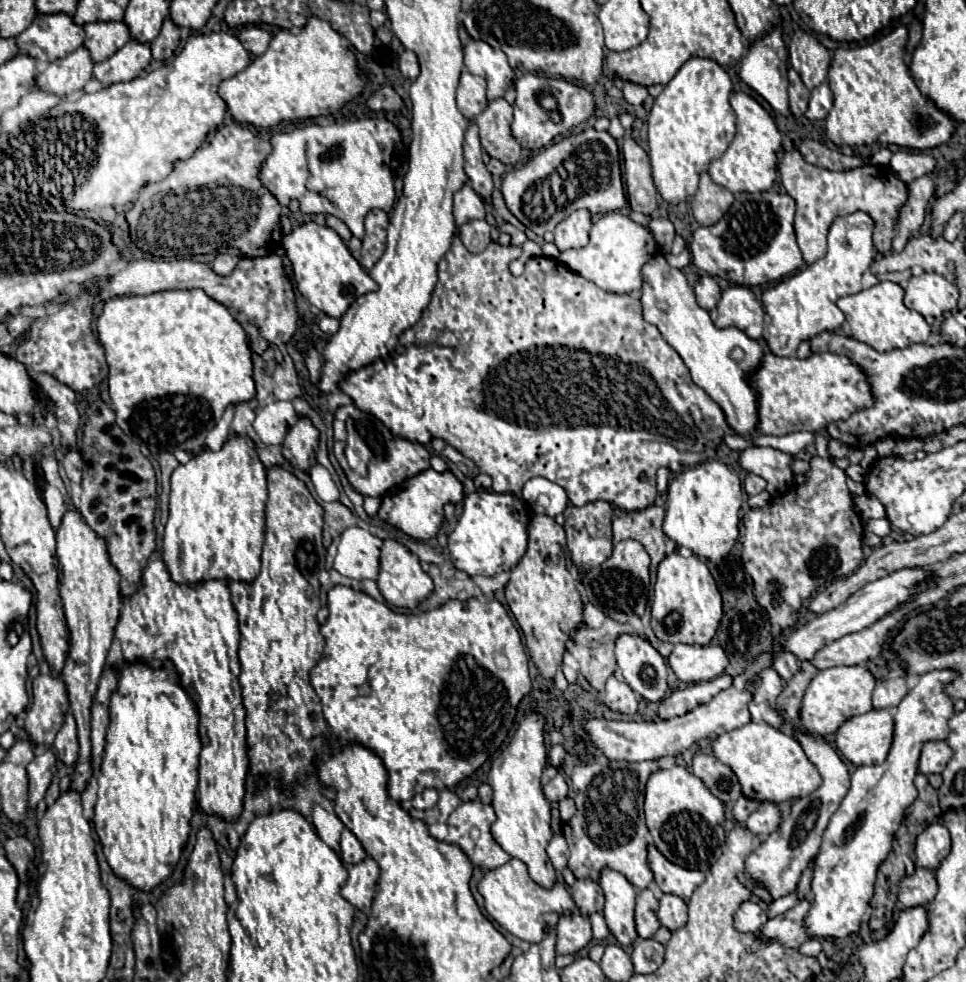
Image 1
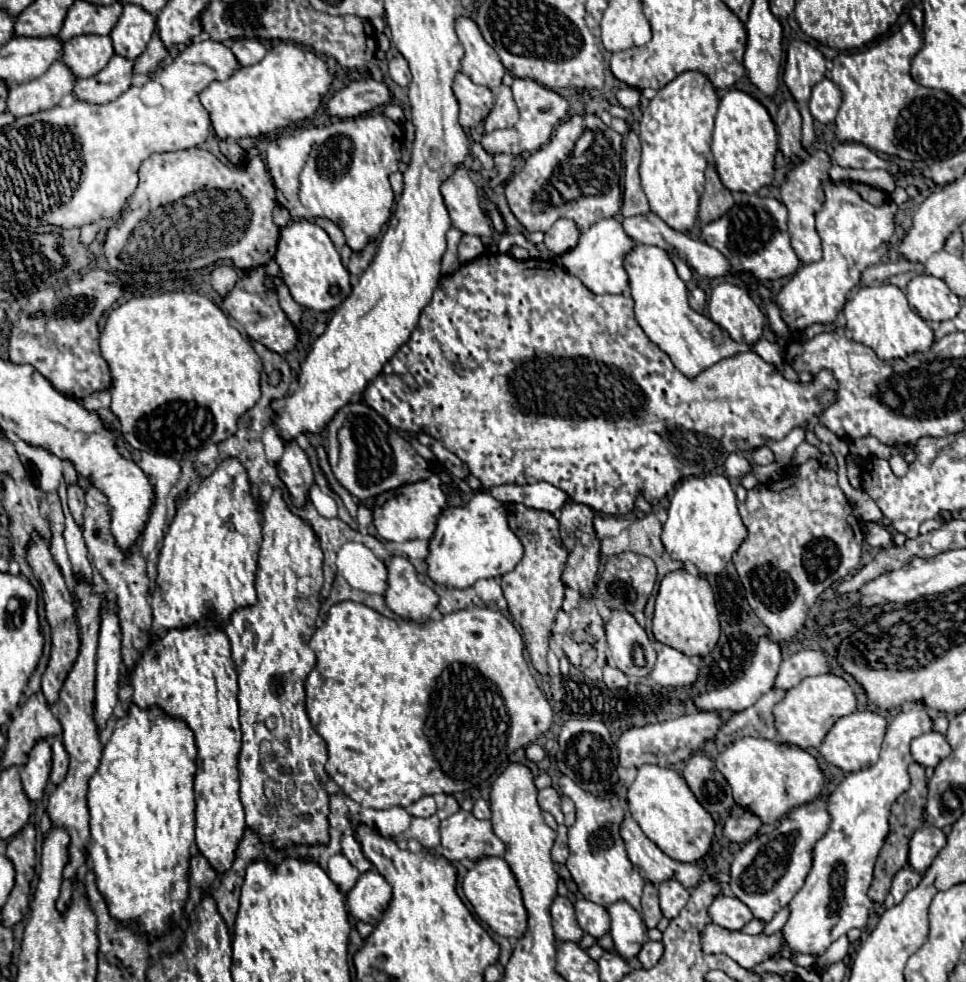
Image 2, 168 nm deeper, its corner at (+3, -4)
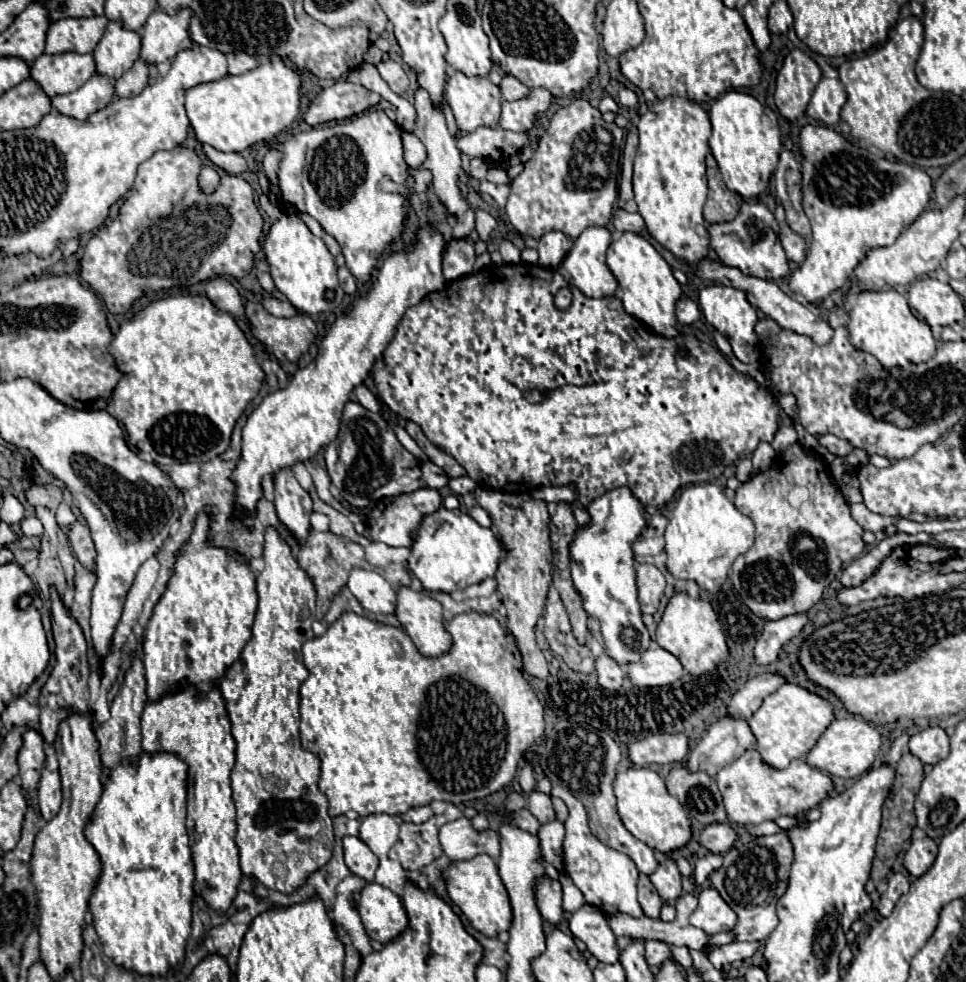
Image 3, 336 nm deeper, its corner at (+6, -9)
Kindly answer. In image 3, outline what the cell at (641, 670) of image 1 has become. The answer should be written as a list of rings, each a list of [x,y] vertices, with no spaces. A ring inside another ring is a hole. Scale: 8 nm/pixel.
[[[620,487],[594,499],[594,503],[588,507],[588,513],[592,523],[588,527],[580,527],[574,543],[570,545],[572,581],[578,593],[584,597],[592,635],[596,637],[596,631],[602,635],[604,653],[618,665],[636,663],[652,643],[640,617],[634,553],[630,547],[646,525],[642,515],[644,509],[626,487]]]

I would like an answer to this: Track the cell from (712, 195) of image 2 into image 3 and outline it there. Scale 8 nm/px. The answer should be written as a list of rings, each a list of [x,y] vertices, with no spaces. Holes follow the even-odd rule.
[[[712,155],[706,157],[706,173],[708,173],[708,201],[704,205],[706,223],[724,223],[734,219],[734,215],[738,213],[736,193],[724,185],[722,173]]]

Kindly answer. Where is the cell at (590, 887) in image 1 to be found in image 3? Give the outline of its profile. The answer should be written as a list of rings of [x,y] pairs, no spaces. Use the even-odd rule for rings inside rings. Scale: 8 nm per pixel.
[[[582,905],[576,913],[570,915],[570,931],[576,939],[580,939],[588,951],[602,963],[618,961],[616,937],[610,931],[610,925],[602,911],[592,905]]]

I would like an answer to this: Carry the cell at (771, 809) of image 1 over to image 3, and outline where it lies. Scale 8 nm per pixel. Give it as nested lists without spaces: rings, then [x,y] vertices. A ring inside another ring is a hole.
[[[712,823],[702,831],[700,843],[712,853],[728,853],[738,839],[738,833],[730,823]]]

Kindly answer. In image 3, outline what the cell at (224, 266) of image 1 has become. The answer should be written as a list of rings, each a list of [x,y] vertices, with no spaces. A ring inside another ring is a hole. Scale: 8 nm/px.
[[[214,277],[206,285],[206,295],[218,307],[220,311],[228,311],[234,317],[238,317],[244,323],[244,309],[242,309],[242,299],[236,291],[236,287],[224,279],[224,277]]]

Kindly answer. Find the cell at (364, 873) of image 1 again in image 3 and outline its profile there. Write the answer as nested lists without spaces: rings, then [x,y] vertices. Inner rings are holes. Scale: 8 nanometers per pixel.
[[[368,883],[358,893],[356,911],[368,937],[380,943],[398,937],[408,925],[408,917],[400,897],[378,883]]]

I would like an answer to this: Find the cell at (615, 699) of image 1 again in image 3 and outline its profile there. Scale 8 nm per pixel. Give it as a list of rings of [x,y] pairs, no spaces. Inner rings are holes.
[[[600,655],[596,659],[596,673],[598,673],[598,683],[604,689],[620,689],[622,681],[624,681],[624,673],[622,667],[618,663],[614,663],[614,659],[610,659],[608,655]]]

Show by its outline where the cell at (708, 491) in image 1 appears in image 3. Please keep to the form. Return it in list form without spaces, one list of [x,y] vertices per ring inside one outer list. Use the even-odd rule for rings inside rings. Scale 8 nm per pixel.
[[[714,483],[692,485],[680,493],[666,527],[666,567],[678,579],[694,579],[702,589],[714,593],[722,587],[734,559],[754,543],[754,523],[742,515]]]

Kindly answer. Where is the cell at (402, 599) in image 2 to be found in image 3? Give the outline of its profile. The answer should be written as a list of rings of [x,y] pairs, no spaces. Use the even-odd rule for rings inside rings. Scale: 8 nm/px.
[[[400,587],[396,593],[396,617],[410,635],[418,651],[426,657],[438,657],[450,649],[450,635],[442,623],[442,605],[410,587]]]

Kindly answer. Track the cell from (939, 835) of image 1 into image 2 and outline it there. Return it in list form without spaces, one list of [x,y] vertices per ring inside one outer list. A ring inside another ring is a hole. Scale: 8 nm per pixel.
[[[923,826],[919,828],[909,842],[909,864],[919,872],[925,874],[925,870],[931,866],[939,850],[945,846],[945,834],[935,826]]]

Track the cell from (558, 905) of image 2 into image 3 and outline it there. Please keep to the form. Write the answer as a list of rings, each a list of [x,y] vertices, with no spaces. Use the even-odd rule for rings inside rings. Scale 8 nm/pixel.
[[[544,877],[536,887],[536,903],[544,921],[560,925],[560,921],[564,919],[564,909],[562,909],[562,889],[558,881]]]

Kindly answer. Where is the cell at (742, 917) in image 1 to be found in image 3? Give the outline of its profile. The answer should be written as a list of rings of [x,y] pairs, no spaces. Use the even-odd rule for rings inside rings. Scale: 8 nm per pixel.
[[[702,889],[698,893],[698,907],[690,915],[690,923],[694,927],[704,929],[706,933],[720,933],[734,929],[738,915],[732,907],[718,895],[716,889]]]

